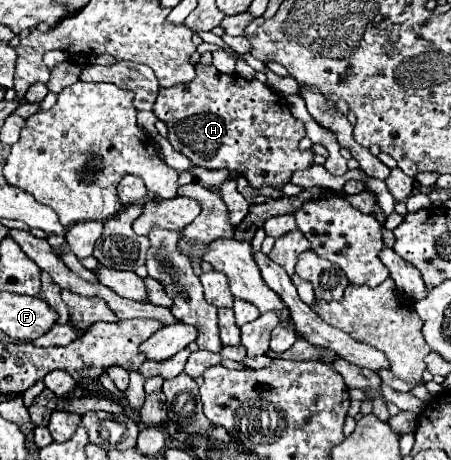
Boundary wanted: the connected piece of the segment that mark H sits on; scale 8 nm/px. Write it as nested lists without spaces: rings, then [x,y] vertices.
[[[196,65],[196,79],[192,83],[176,85],[172,89],[162,87],[152,111],[168,125],[168,141],[178,153],[186,155],[198,167],[236,171],[244,175],[254,189],[264,185],[280,189],[290,181],[294,171],[308,169],[314,163],[312,149],[298,149],[298,143],[306,137],[306,129],[302,121],[292,117],[282,95],[274,93],[256,79],[246,81],[236,73],[224,75],[214,65]]]

